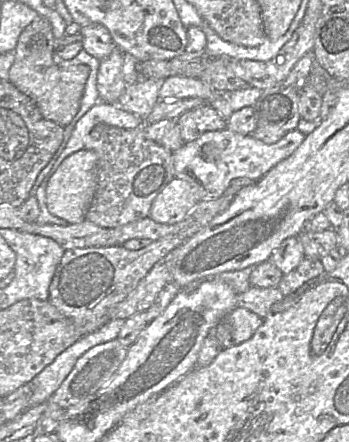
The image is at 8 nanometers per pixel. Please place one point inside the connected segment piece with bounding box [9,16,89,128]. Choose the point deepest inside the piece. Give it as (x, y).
(57, 93)

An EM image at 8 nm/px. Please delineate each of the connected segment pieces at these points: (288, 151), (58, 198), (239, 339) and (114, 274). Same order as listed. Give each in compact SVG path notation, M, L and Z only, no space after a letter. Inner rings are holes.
M227 128L207 131L172 153L173 173L175 178L188 181L197 190L199 201L217 199L234 179L246 177L258 181L263 178L276 164L292 155L305 138L305 134L294 129L278 142L265 144L251 134L241 135Z
M79 150L59 164L46 187L46 204L52 215L69 224L78 224L86 219L96 189L96 164L97 155L92 150Z
M236 307L217 325L216 338L225 348L239 345L249 340L263 321L250 310Z
M165 237L135 251L122 245L66 250L51 280L48 302L72 321L79 337L84 337L110 321L109 310L127 298L156 263L184 242L179 237Z

